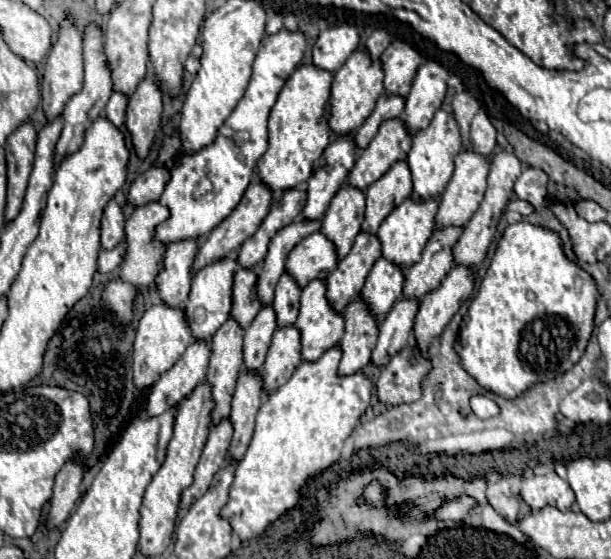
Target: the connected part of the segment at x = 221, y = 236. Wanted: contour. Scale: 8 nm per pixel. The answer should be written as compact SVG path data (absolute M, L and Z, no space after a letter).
M255 181L253 185L249 185L247 191L245 191L245 195L243 195L243 199L241 199L241 203L233 209L233 213L231 213L229 217L225 217L225 219L209 233L209 237L201 243L201 247L199 247L199 251L197 251L197 257L195 257L195 261L193 261L193 273L197 273L199 269L203 269L203 267L209 265L209 263L215 263L215 261L219 261L219 259L231 255L233 249L241 247L243 241L247 241L249 237L253 237L255 231L259 229L261 221L265 219L267 211L269 211L269 203L271 203L271 191L269 191L261 181Z

